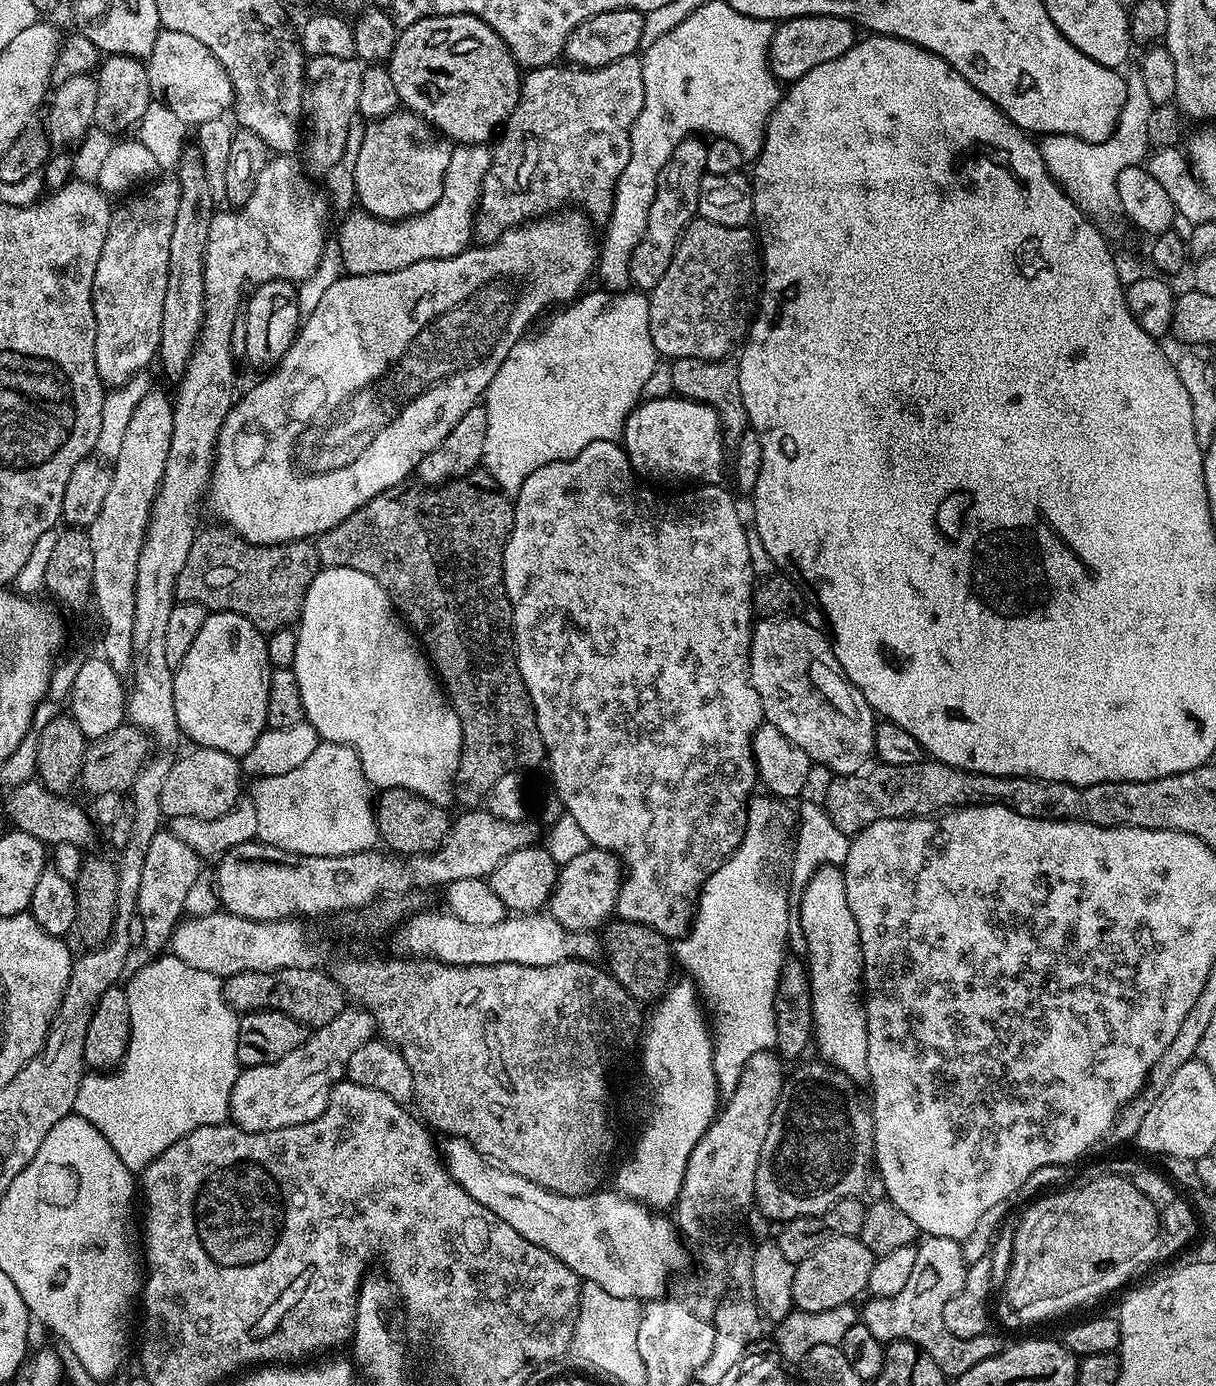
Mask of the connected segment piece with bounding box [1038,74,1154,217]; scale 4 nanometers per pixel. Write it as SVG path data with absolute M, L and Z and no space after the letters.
M1133 75L1128 80L1126 106L1110 138L1097 144L1079 140L1066 134L1041 135L1038 147L1042 162L1052 179L1064 189L1064 193L1076 203L1083 212L1093 217L1104 216L1111 208L1117 207L1116 183L1122 170L1139 165L1149 155L1148 127L1154 105L1141 75Z

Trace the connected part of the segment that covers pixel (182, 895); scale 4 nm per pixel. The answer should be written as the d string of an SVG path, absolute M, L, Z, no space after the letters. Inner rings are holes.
M162 828L156 832L146 850L136 903L138 922L142 924L142 944L150 952L149 955L161 955L171 943L173 930L185 913L186 895L202 871L200 864L201 857L172 831Z

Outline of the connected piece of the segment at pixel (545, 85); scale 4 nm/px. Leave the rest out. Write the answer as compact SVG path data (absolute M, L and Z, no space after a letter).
M633 54L626 58L618 58L618 62L607 64L601 68L582 68L579 66L560 68L561 65L555 63L547 64L545 68L533 68L523 73L520 81L520 101L518 106L514 106L510 118L504 123L504 127L500 129L498 139L491 145L492 165L480 187L480 203L476 206L476 219L474 221L474 236L480 244L493 244L502 233L515 228L517 224L523 224L553 212L559 212L567 209L569 206L583 212L589 220L597 225L607 225L608 215L612 213L616 183L618 178L622 178L622 170L626 170L626 162L630 160L632 127L638 118L638 114L644 108L642 66L640 62L641 57Z

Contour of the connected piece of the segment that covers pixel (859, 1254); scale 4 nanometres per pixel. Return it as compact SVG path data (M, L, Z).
M835 1236L817 1246L810 1255L796 1265L793 1282L793 1305L802 1312L834 1310L843 1304L852 1304L859 1292L870 1282L876 1257L860 1241L859 1236Z

